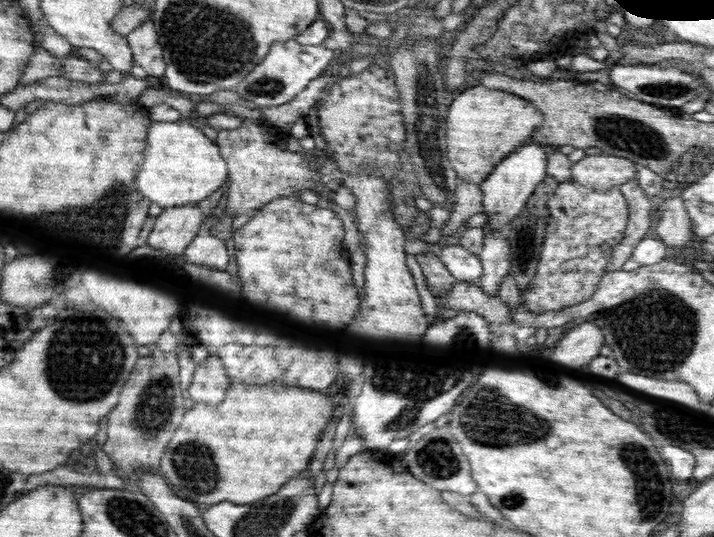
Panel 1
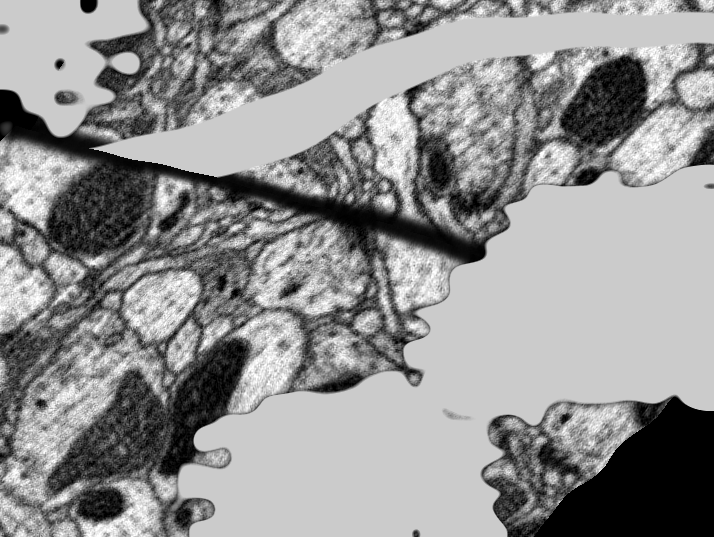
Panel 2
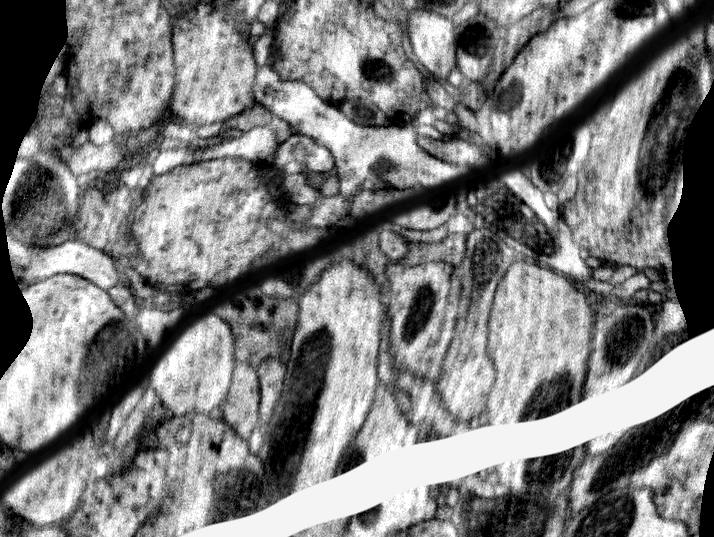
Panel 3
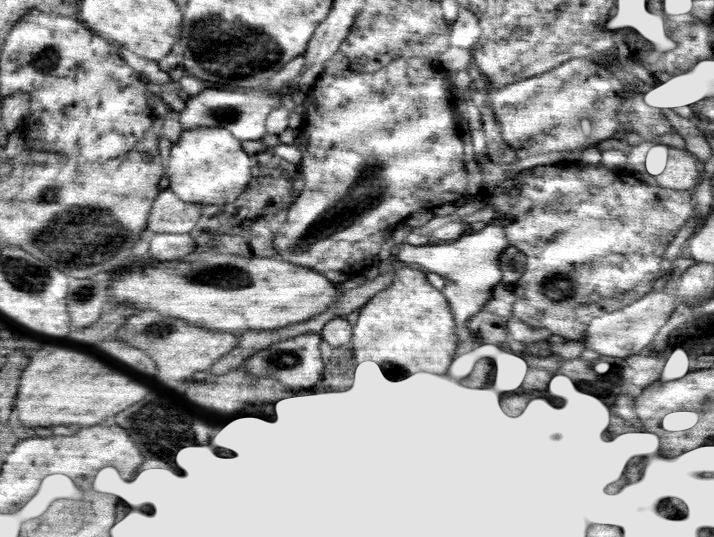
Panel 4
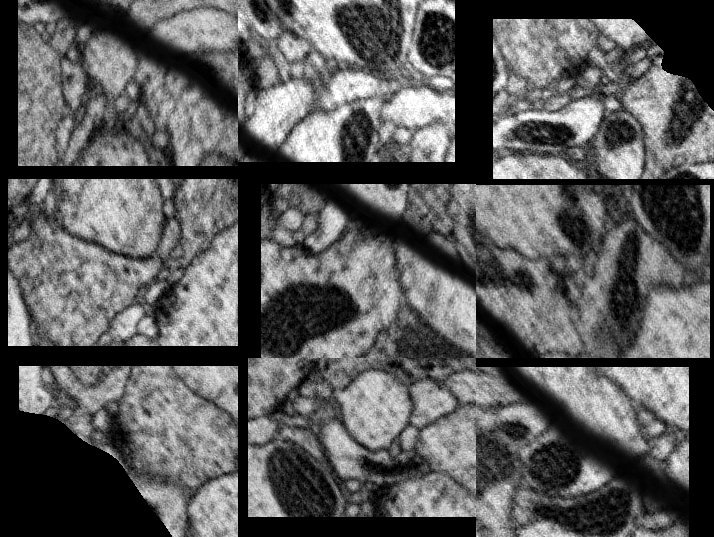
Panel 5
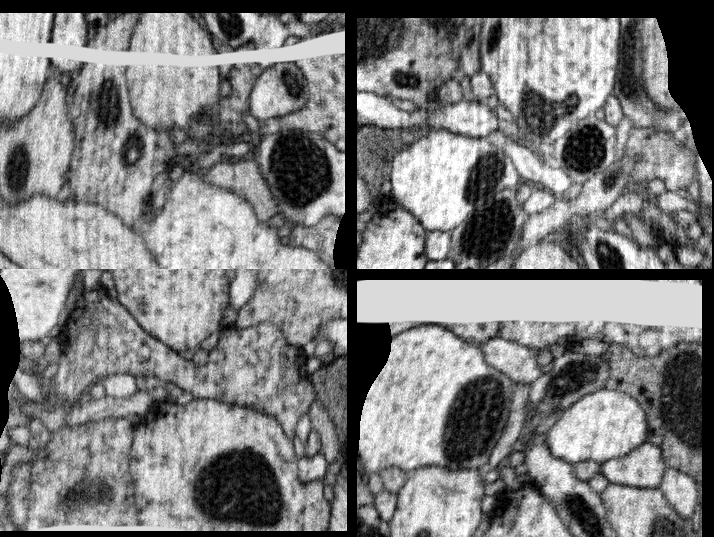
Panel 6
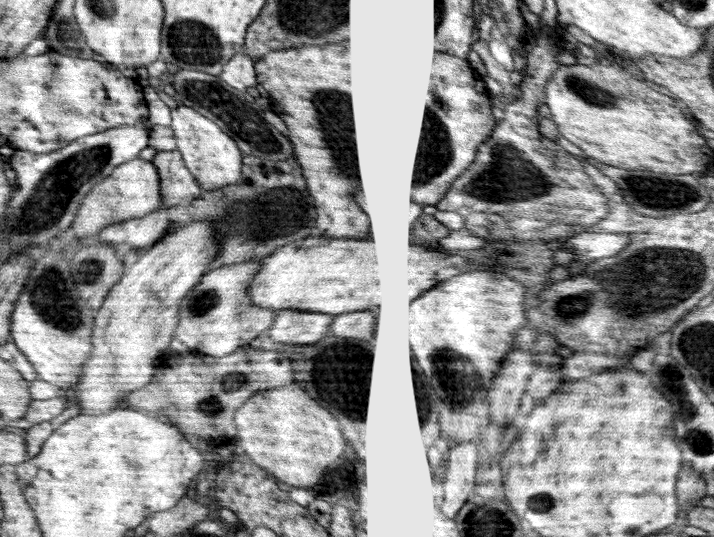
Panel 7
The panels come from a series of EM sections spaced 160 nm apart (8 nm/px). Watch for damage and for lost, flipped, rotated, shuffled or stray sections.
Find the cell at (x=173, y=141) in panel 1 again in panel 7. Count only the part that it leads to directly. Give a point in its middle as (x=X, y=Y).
(x=210, y=153)

